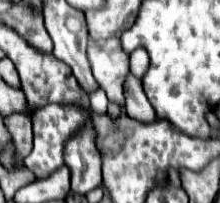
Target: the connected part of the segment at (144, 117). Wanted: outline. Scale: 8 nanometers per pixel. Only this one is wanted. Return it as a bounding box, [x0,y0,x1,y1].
[125,75,157,125]

